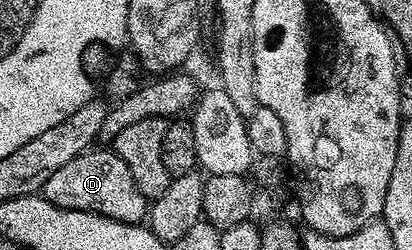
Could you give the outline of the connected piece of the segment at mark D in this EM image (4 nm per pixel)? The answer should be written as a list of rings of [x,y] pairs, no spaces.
[[[90,148],[84,154],[75,156],[75,160],[63,164],[63,168],[58,168],[48,178],[43,197],[59,208],[102,214],[120,222],[144,223],[147,218],[147,199],[143,192],[139,192],[127,164],[123,164],[123,160],[112,149],[97,149]]]

